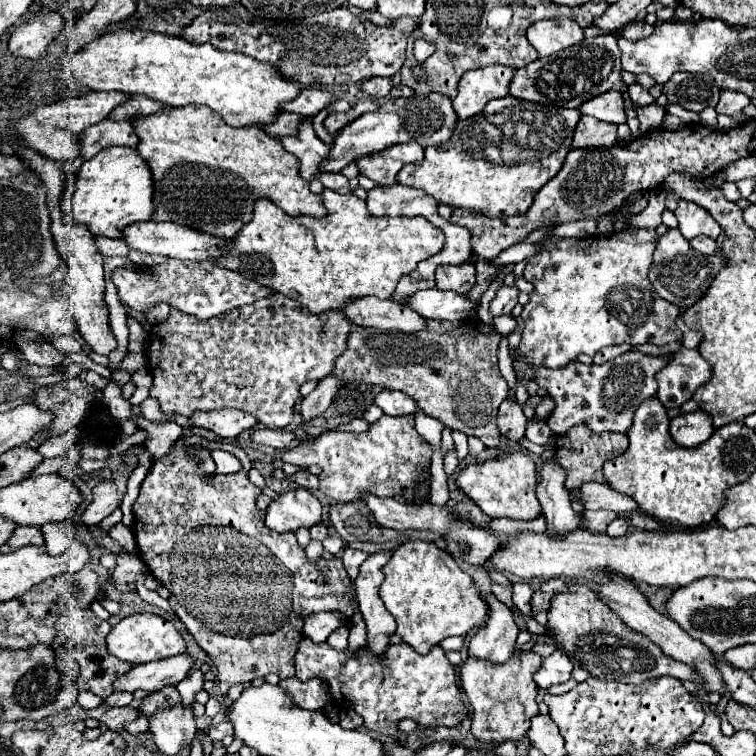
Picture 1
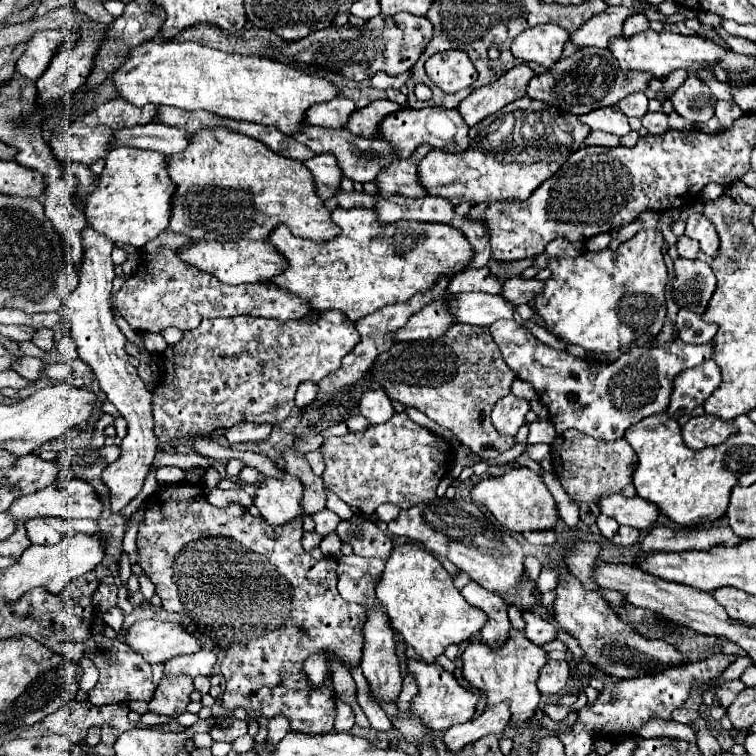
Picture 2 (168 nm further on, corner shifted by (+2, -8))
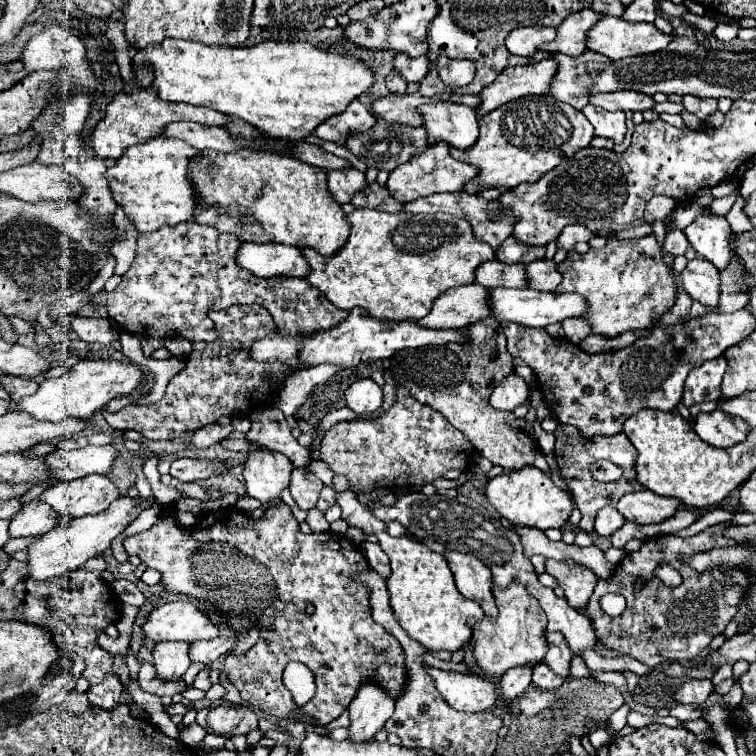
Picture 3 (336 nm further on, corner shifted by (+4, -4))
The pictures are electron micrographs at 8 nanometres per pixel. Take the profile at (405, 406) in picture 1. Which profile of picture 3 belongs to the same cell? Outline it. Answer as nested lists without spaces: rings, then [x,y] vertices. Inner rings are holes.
[[[359,379],[347,389],[345,403],[357,415],[369,415],[383,405],[383,391],[373,379]]]

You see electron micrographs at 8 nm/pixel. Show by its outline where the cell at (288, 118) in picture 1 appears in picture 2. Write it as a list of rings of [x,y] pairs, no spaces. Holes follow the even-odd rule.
[[[303,123],[301,129],[299,129],[299,133],[293,135],[293,139],[297,139],[299,143],[305,143],[317,155],[319,153],[331,153],[331,155],[335,155],[339,167],[345,171],[345,177],[349,177],[353,181],[359,181],[359,183],[373,181],[375,175],[393,161],[391,147],[387,143],[383,143],[379,139],[357,137],[357,135],[351,135],[345,129],[323,129],[323,127],[313,127],[313,125]]]

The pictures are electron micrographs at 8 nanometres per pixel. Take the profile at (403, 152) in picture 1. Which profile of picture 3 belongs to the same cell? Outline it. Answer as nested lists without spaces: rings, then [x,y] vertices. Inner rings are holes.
[[[435,143],[429,151],[425,151],[421,155],[415,155],[409,163],[403,163],[403,165],[395,167],[389,175],[387,189],[391,191],[391,197],[399,199],[401,203],[409,203],[409,201],[415,201],[419,197],[427,197],[427,195],[435,195],[435,193],[463,191],[463,187],[475,175],[479,175],[479,169],[475,165],[453,159],[449,155],[449,145],[447,143]]]

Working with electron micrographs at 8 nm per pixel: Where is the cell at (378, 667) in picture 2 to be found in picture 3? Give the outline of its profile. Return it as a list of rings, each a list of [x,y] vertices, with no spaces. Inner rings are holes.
[[[367,681],[359,687],[359,695],[349,705],[349,741],[367,743],[377,735],[385,721],[393,715],[395,701],[383,687]]]

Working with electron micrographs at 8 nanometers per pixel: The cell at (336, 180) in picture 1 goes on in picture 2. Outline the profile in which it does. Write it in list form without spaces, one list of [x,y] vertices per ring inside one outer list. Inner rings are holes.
[[[339,189],[339,191],[335,193],[335,197],[337,197],[337,203],[339,203],[341,207],[345,207],[345,209],[353,209],[353,207],[373,207],[373,203],[377,201],[373,195],[357,193],[357,191],[347,193],[347,191],[343,191],[343,189]]]

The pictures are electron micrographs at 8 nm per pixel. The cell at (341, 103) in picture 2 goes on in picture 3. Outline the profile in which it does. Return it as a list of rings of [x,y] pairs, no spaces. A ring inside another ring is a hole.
[[[357,99],[339,115],[327,119],[315,129],[315,135],[323,141],[333,141],[339,147],[345,145],[351,133],[365,133],[375,125],[375,115]]]

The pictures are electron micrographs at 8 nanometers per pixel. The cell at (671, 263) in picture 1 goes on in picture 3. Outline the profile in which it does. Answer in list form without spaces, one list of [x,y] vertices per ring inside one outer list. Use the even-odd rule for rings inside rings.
[[[693,259],[683,271],[685,291],[709,309],[719,305],[719,271],[707,259]]]

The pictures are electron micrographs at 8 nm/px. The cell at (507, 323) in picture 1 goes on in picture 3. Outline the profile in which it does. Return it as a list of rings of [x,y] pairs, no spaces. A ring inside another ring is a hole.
[[[749,309],[709,313],[709,325],[687,317],[669,327],[653,327],[647,337],[637,339],[625,349],[595,355],[581,351],[567,339],[551,337],[541,327],[523,327],[519,323],[501,323],[501,327],[509,353],[523,359],[535,371],[541,393],[559,423],[569,423],[589,435],[615,435],[641,409],[673,411],[683,397],[687,373],[751,335],[755,331],[755,317]]]

